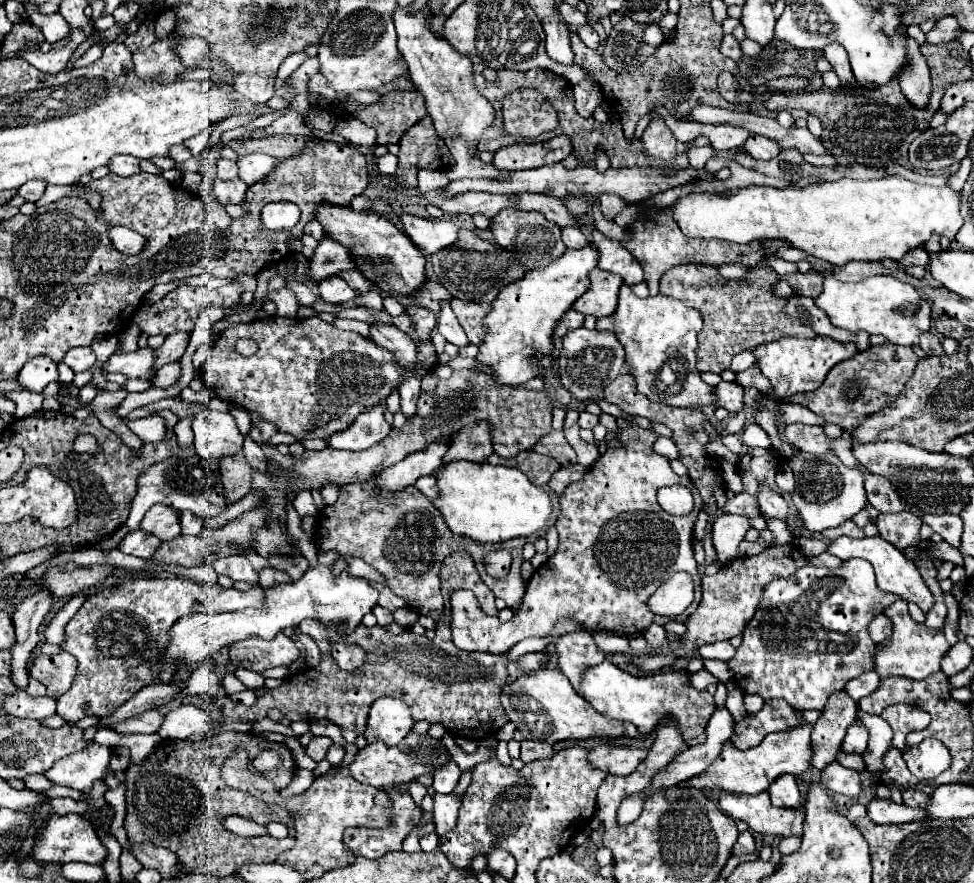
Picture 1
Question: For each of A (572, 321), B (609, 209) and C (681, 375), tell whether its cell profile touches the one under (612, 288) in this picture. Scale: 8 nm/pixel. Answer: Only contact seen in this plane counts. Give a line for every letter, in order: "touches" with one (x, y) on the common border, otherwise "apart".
A: touches (577, 311)
B: apart
C: touches (616, 306)

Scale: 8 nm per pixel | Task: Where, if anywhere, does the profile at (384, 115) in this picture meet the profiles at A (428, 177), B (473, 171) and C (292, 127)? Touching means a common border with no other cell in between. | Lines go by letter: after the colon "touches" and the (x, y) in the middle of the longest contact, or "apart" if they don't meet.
A: apart
B: touches (424, 101)
C: apart

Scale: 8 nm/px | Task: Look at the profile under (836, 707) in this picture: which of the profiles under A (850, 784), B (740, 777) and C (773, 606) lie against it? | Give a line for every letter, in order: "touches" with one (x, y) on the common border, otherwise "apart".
A: touches (828, 764)
B: touches (810, 746)
C: touches (829, 697)

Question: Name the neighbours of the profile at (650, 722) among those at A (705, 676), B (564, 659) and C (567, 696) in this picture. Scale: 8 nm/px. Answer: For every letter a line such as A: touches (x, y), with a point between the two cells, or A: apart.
A: touches (693, 685)
B: touches (585, 671)
C: touches (606, 716)

